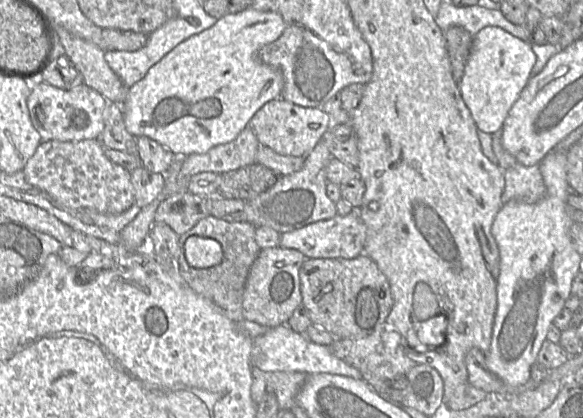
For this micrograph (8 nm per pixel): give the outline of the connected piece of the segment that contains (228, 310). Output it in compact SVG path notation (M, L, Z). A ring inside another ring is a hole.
M208 216L201 219L195 226L179 236L179 257L177 261L177 275L194 292L211 301L230 320L235 323L242 321L242 301L244 286L249 270L258 256L261 248L255 241L256 226L249 222L227 222ZM192 236L213 238L218 241L223 251L222 261L213 267L197 269L186 264L182 259L182 249Z

